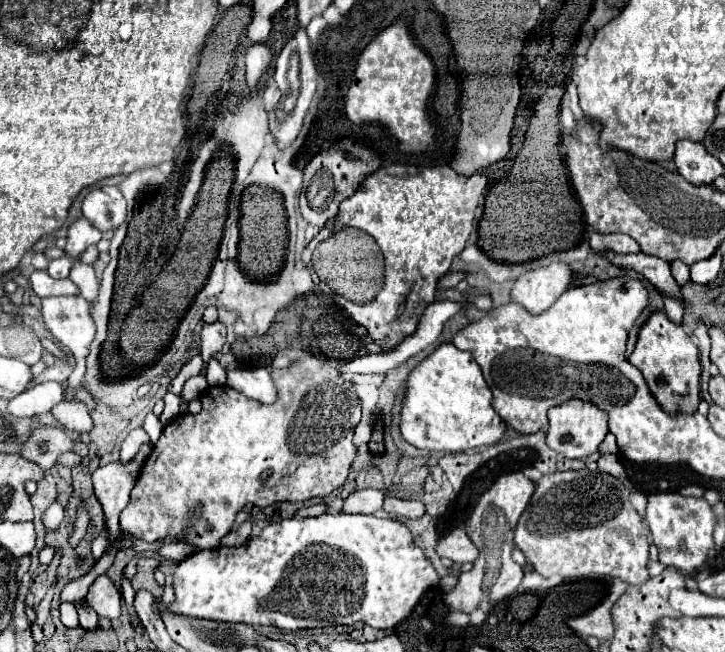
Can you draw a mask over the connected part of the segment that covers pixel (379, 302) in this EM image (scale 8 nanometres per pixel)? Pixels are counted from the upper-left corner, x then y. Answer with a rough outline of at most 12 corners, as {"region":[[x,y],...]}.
{"region":[[393,163],[303,251],[357,225],[385,255],[369,305],[339,303],[381,351],[417,329],[463,251],[487,177]]}

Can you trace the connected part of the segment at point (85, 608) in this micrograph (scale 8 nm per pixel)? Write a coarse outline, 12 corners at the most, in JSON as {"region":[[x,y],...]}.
{"region":[[85,599],[75,601],[79,625],[99,631],[99,615]]}

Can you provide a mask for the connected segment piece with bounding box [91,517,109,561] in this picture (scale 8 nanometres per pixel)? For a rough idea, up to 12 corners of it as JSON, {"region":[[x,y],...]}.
{"region":[[107,528],[92,542],[91,552],[95,561],[103,556],[108,545]]}

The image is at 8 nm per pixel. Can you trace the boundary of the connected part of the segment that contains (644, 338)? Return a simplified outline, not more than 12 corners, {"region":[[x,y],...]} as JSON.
{"region":[[653,313],[629,363],[663,411],[695,413],[691,335]]}

